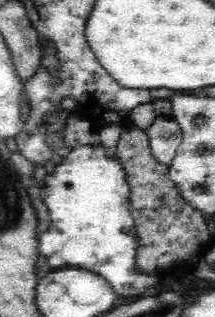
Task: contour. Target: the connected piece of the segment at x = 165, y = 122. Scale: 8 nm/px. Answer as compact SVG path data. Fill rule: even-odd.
M157 117L146 132L152 155L162 164L169 165L184 138L178 122L172 117Z

